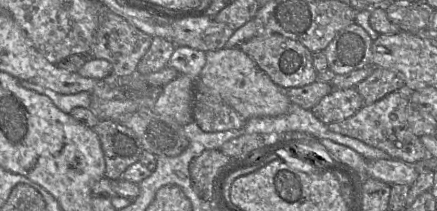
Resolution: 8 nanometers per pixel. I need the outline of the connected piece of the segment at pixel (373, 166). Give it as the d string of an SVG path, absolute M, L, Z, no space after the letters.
M399 159L367 160L366 177L375 178L388 184L412 185L419 173L414 164Z

